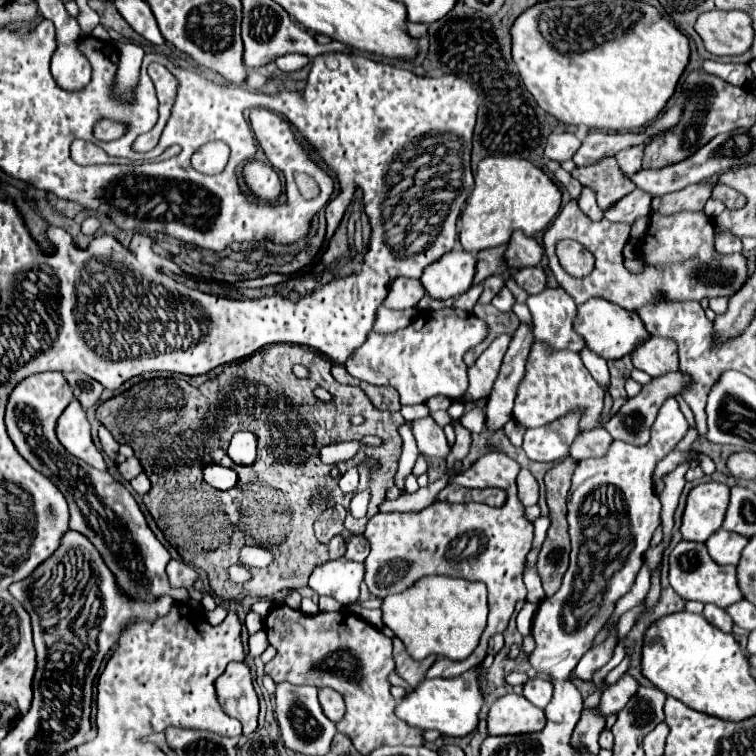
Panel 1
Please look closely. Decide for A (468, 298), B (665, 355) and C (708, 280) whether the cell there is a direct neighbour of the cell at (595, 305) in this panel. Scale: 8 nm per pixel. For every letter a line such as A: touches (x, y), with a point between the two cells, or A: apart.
A: apart
B: touches (639, 345)
C: touches (607, 301)

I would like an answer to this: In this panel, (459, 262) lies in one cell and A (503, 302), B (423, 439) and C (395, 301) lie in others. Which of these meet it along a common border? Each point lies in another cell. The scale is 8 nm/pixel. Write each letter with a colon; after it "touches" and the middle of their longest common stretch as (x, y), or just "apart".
A: apart
B: apart
C: touches (423, 285)

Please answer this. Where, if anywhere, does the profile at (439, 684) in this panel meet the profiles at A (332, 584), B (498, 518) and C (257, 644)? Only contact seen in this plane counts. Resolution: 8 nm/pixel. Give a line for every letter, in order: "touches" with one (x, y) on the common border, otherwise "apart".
A: apart
B: touches (453, 676)
C: apart

